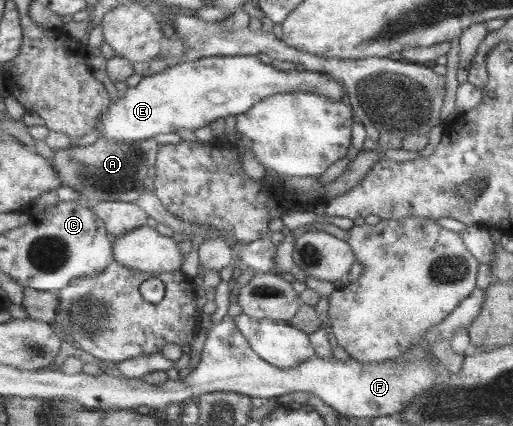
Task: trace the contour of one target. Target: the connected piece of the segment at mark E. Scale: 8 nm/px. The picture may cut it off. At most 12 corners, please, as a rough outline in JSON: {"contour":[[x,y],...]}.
{"contour":[[255,55],[180,62],[120,94],[99,137],[194,131],[288,91],[342,86]]}

